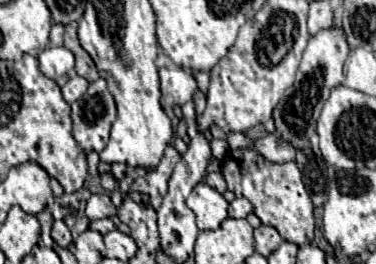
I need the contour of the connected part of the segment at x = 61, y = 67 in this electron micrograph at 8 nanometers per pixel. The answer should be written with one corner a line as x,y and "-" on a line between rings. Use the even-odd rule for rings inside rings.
49,46
39,54
37,60
39,60
39,70
53,80
59,76
65,76
75,64
73,52
67,50
65,46
55,46
55,48

